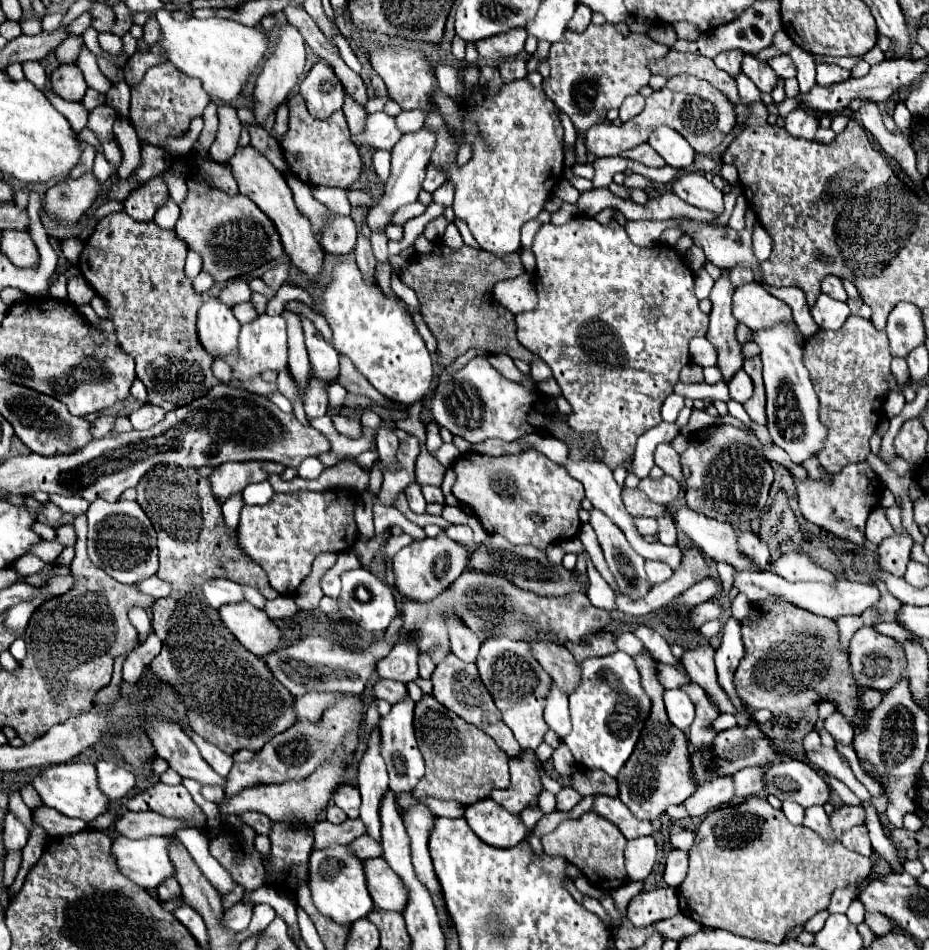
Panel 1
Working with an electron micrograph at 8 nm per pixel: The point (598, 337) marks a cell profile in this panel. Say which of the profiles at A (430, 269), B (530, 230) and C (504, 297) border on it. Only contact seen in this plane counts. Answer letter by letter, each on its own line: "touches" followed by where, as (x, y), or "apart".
A: touches (519, 340)
B: touches (535, 235)
C: touches (536, 298)

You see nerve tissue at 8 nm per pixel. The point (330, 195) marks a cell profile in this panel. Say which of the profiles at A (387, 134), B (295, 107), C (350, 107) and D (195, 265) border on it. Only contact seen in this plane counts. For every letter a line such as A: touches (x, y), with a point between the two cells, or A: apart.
A: apart
B: touches (329, 186)
C: apart
D: apart

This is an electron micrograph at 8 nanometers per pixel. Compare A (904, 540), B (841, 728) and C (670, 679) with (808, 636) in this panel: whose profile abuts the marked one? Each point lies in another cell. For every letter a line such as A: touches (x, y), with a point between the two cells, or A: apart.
A: apart
B: touches (845, 718)
C: apart

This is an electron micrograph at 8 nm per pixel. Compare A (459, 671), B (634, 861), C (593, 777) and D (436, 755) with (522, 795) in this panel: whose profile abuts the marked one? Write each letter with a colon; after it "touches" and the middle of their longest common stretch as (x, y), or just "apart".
A: touches (517, 754)
B: apart
C: apart
D: touches (509, 782)

